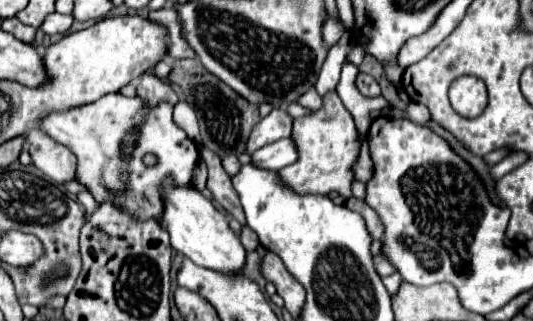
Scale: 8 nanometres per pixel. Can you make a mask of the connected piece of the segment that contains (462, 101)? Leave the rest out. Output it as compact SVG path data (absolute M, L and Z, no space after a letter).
M464 76L451 84L448 97L452 107L460 115L474 118L486 106L486 86L474 76Z

